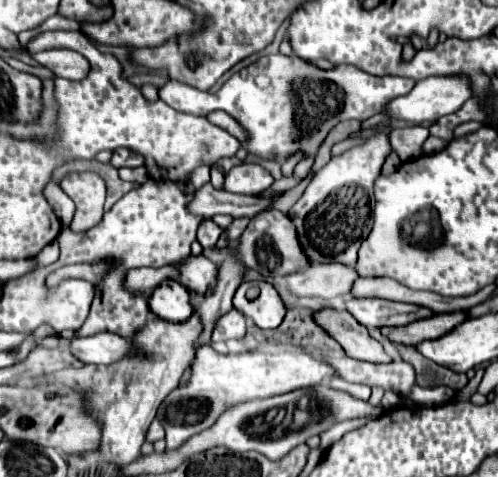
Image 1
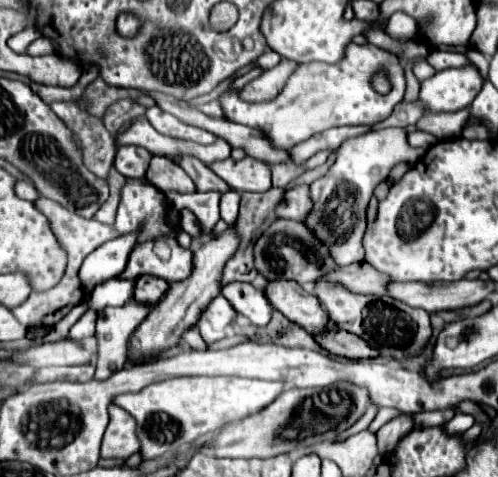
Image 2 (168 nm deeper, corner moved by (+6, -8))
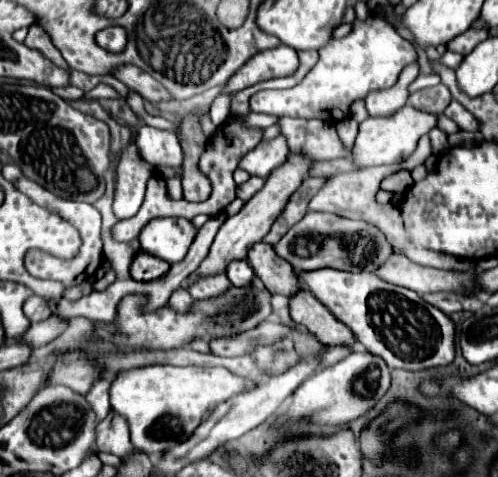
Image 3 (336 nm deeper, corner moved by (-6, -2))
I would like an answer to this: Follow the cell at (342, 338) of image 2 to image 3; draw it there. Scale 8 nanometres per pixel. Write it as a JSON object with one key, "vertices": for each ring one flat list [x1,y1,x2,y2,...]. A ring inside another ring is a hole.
{"vertices":[[300,290,300,294,292,296,290,316,296,324,306,326,308,332,324,346,352,348,356,344,352,330,334,318,332,312,322,302,318,302,314,294,310,294,310,290]]}

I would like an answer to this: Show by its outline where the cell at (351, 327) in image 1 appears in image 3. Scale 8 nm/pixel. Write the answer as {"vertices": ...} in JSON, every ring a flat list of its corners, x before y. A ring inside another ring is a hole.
{"vertices":[[258,242,248,252,248,260,250,260,250,266,256,270,256,276,272,294,284,294,292,298,302,290,296,270,292,270,288,262,278,258,272,246]]}

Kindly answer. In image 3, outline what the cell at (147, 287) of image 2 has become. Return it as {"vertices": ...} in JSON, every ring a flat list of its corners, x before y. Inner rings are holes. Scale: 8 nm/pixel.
{"vertices":[[140,252,140,254,134,258,132,266,130,266,130,274,132,274,132,278,138,280,138,282,158,280,158,278,162,278,168,270,170,270,170,264,168,264,168,262,164,262,164,260,160,260,160,258,152,258,152,256,144,254,144,252]]}

